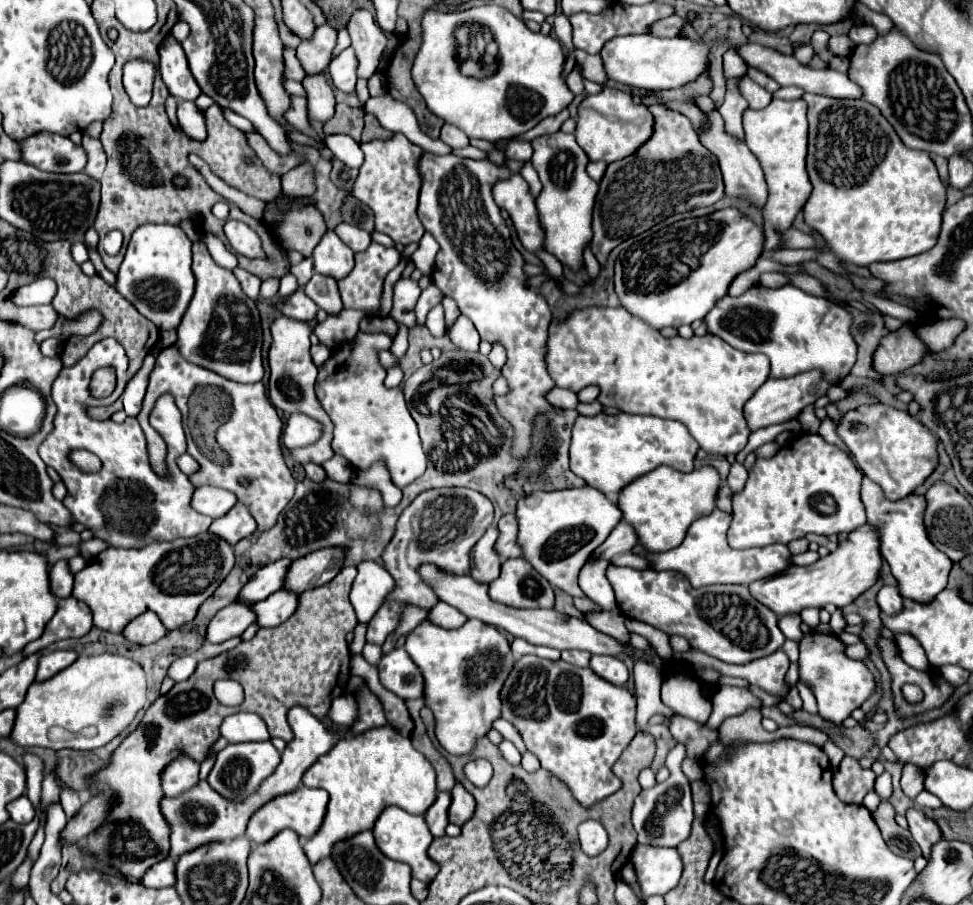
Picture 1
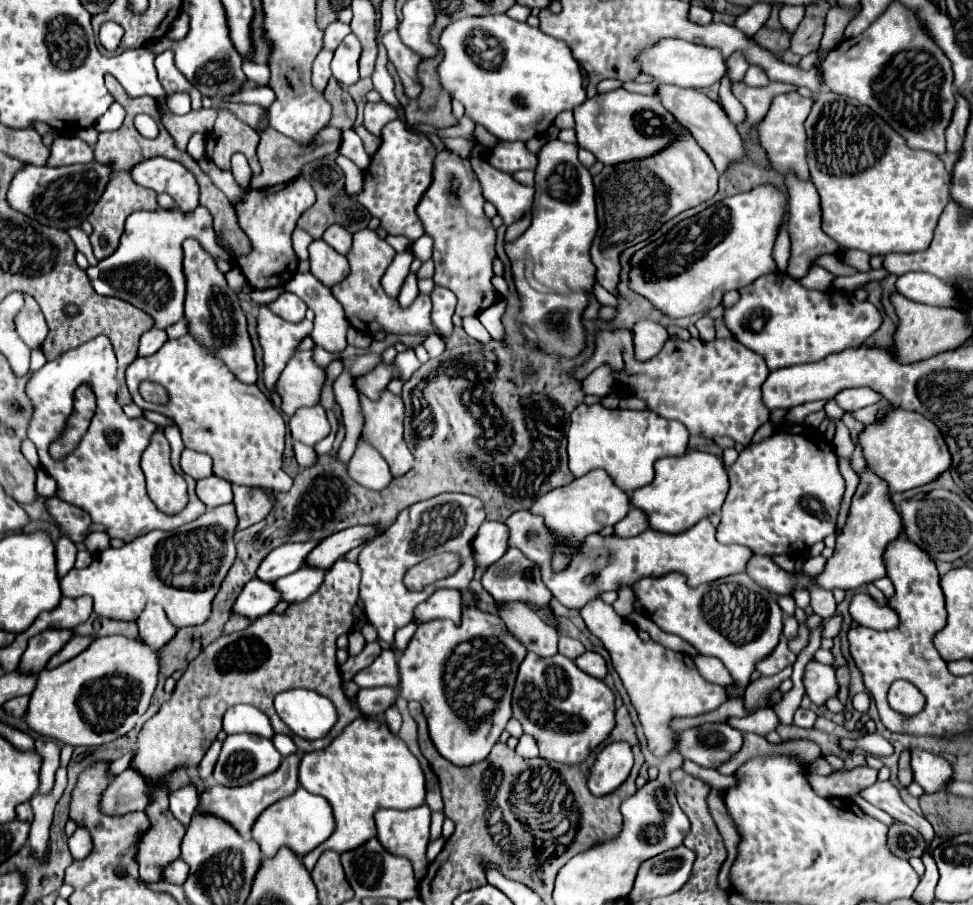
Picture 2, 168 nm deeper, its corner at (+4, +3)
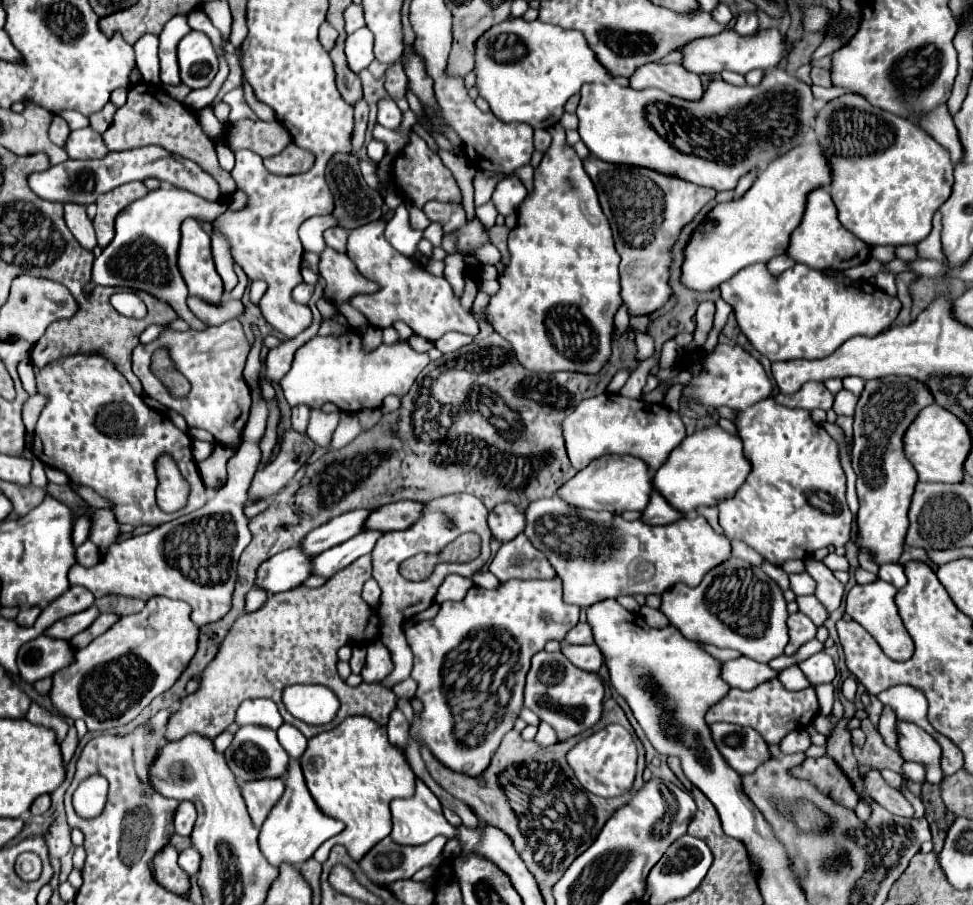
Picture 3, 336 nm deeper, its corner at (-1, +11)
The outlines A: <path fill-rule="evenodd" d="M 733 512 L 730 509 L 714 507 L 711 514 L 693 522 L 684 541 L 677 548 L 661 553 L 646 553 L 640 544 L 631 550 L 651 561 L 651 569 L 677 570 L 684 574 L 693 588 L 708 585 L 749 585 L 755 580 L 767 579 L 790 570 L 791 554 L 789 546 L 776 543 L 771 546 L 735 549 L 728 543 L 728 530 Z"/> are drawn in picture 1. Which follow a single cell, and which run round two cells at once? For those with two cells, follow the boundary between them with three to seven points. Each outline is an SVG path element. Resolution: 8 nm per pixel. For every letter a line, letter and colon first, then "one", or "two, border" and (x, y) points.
A: one

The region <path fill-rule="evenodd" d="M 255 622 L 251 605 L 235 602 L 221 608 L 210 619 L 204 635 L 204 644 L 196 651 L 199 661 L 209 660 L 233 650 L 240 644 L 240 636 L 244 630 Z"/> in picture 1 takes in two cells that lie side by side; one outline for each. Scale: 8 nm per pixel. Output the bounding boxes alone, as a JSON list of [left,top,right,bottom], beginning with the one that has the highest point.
[[204,602,255,644],[195,637,240,661]]

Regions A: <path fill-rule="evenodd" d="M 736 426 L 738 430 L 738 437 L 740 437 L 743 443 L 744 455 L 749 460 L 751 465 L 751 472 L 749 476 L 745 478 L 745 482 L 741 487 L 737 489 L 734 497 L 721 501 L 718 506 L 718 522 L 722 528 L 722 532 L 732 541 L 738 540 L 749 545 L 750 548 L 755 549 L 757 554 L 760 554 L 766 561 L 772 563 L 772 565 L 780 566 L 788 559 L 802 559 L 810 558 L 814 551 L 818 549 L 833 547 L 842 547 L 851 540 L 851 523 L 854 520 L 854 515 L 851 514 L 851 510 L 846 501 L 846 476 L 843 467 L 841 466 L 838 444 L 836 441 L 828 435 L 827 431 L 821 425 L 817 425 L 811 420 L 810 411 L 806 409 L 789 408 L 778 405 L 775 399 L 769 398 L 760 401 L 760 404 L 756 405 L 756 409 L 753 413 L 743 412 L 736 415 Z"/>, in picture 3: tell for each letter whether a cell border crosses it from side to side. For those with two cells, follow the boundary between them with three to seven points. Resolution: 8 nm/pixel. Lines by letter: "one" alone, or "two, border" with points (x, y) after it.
A: one

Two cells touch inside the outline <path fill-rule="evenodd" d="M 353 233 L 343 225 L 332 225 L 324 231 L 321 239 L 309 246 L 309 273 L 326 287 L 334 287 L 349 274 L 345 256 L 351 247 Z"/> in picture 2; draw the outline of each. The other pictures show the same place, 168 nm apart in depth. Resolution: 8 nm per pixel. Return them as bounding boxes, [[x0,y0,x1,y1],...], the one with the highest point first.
[[321,225,353,255],[309,239,349,288]]

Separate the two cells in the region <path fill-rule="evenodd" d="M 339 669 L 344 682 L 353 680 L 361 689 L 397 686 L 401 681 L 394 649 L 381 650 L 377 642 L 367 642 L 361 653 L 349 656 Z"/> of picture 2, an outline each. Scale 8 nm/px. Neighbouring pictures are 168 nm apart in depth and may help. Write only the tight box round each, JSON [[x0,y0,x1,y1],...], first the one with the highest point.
[[339,642,381,681],[353,649,401,688]]

